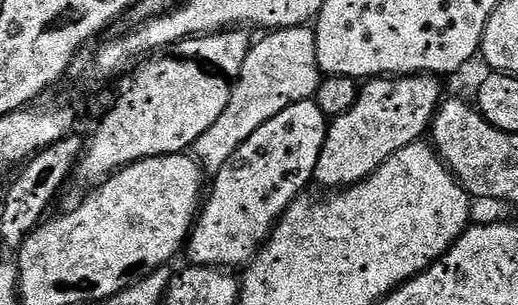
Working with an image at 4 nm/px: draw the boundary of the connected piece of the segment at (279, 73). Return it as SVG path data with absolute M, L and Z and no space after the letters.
M300 25L298 27L288 27L275 29L267 33L266 38L257 39L246 56L239 77L232 87L232 96L227 104L226 110L214 126L210 126L205 134L202 134L198 141L193 144L193 157L199 162L201 168L210 176L215 176L222 166L229 160L234 151L238 150L238 146L242 146L247 138L250 138L259 126L264 125L274 118L275 114L280 114L282 110L286 110L287 106L292 106L294 102L300 102L313 99L316 90L322 79L320 67L317 64L317 40L315 31L309 25Z

